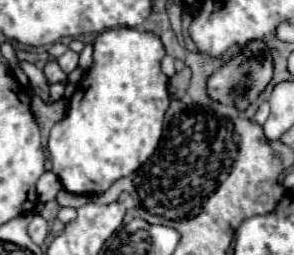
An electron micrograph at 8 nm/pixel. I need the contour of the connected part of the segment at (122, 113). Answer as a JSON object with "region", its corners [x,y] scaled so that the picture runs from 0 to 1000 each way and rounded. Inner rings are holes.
{"region":[[[405,106],[350,122],[323,145],[316,255],[296,294],[269,318],[262,357],[235,388],[228,451],[180,490],[167,529],[167,608],[180,639],[180,678],[201,694],[207,725],[228,749],[282,765],[350,757],[398,702],[459,678],[473,647],[520,608],[520,584],[534,584],[534,553],[554,522],[561,427],[575,420],[575,302],[541,263],[554,216],[561,184],[548,153],[514,122]]]}

